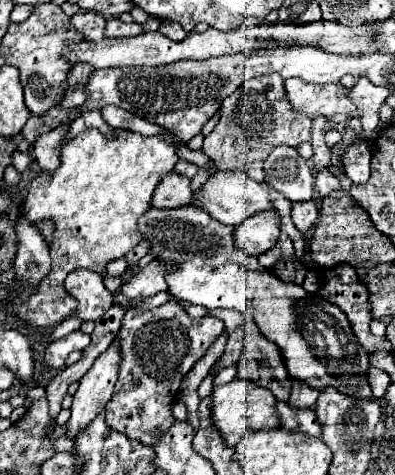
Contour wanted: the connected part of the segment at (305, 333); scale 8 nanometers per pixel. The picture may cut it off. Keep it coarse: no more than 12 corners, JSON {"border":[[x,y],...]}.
{"border":[[194,205],[138,217],[174,299],[236,309],[292,379],[372,397],[346,313]]}

